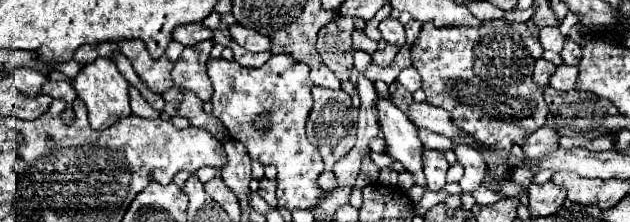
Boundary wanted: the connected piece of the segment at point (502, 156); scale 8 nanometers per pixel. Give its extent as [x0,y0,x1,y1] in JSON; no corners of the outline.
[410,21,548,191]

